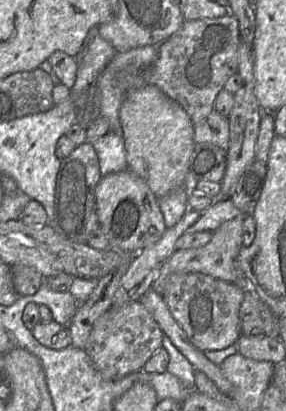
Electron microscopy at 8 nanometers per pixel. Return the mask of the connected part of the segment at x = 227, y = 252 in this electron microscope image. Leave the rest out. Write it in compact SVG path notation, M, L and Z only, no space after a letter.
M242 214L236 218L224 222L215 232L212 239L199 248L175 250L157 272L151 289L159 294L163 294L167 279L176 273L203 273L214 278L235 283L236 279L242 275L237 265L237 257L243 245L243 220Z

